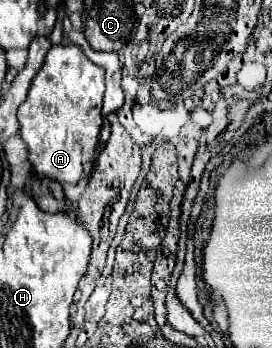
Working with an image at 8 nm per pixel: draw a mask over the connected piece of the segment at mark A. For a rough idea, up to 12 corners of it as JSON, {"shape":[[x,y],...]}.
{"shape":[[53,46],[17,118],[37,178],[99,156],[105,70]]}

